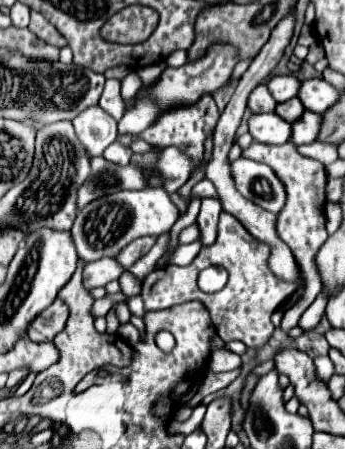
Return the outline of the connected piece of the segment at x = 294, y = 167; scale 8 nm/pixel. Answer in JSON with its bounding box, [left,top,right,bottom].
[243,141,329,333]

